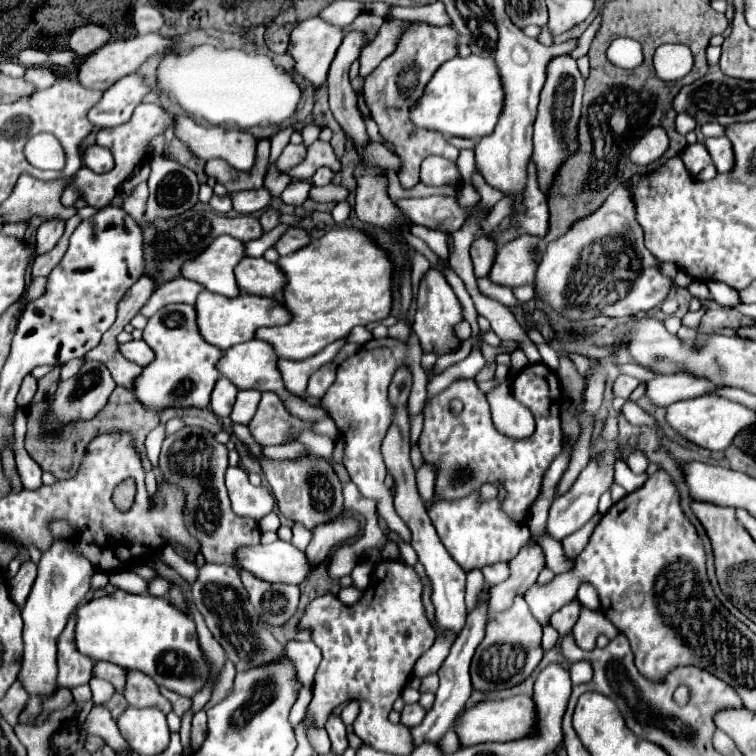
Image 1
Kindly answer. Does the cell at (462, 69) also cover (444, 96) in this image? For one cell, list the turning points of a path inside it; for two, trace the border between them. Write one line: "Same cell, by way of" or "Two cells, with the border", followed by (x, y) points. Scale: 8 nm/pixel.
Same cell, by way of (458, 84)

